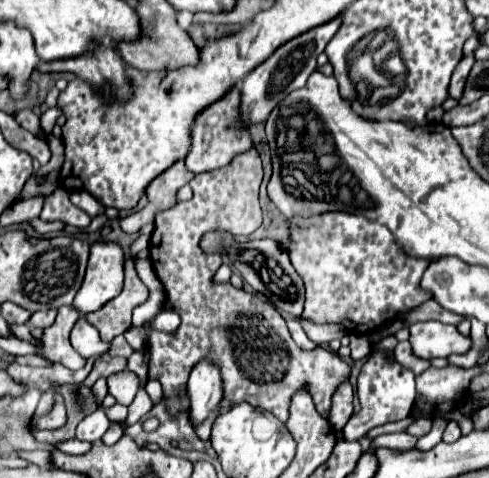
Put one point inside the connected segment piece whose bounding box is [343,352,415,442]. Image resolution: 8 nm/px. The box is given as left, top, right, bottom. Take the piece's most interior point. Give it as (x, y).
(385, 389)

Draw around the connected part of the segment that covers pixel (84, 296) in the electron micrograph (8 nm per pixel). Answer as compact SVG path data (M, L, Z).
M117 242L91 244L87 274L73 306L83 314L99 310L105 302L115 298L123 288L125 252Z

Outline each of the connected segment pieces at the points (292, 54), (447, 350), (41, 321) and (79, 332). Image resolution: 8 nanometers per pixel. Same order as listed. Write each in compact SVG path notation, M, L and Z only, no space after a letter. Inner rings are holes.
M341 14L335 16L333 20L319 24L295 38L291 38L289 42L285 42L283 46L279 46L265 62L261 62L257 68L253 68L241 86L241 120L247 124L251 122L265 122L265 118L271 114L271 110L283 102L283 98L301 88L307 78L311 76L311 72L317 68L317 56L325 50L327 42L337 34L339 26L341 26Z
M415 322L409 326L409 332L409 342L419 358L447 358L451 354L465 354L471 348L471 338L461 336L451 324Z
M41 310L41 312L31 314L29 324L31 324L33 328L47 328L47 326L51 326L51 324L55 322L55 316L57 316L55 310Z
M79 318L71 330L71 346L83 356L83 358L89 358L89 356L99 356L99 354L105 354L109 350L109 342L103 342L99 338L99 332L85 320L85 318Z

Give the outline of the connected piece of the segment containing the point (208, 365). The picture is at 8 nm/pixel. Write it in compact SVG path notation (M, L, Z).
M203 358L197 362L187 382L187 394L189 394L189 420L191 426L195 428L199 426L199 422L203 422L209 414L217 410L223 396L221 372L213 360Z

